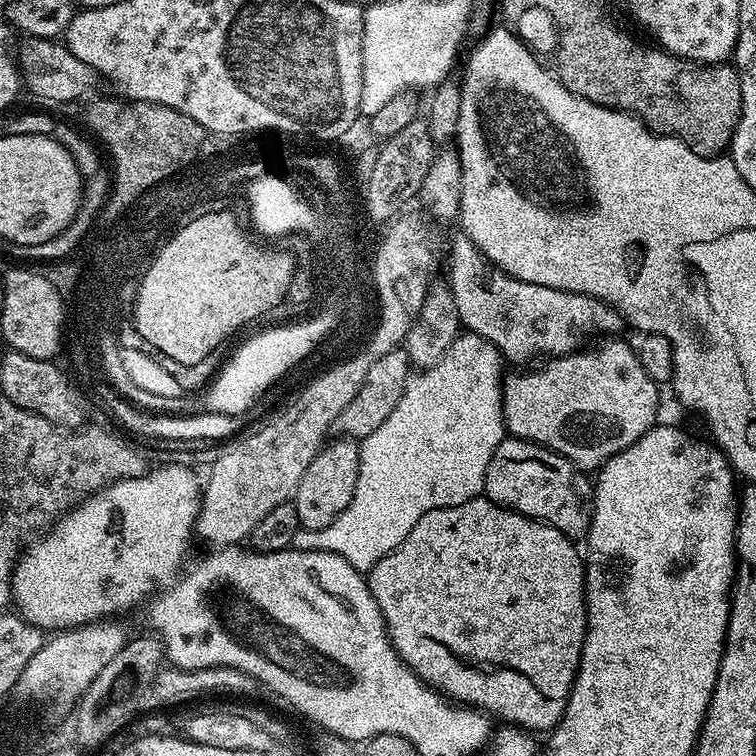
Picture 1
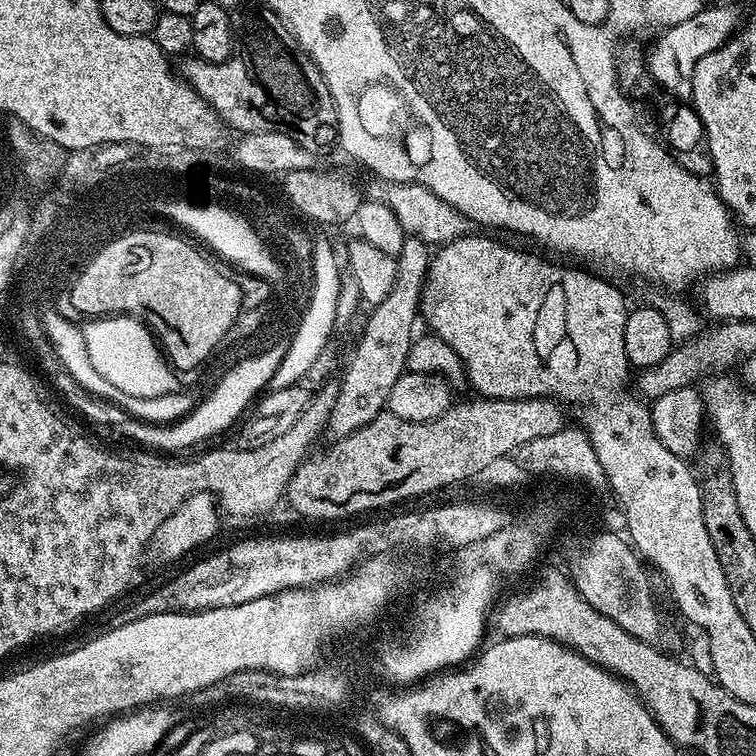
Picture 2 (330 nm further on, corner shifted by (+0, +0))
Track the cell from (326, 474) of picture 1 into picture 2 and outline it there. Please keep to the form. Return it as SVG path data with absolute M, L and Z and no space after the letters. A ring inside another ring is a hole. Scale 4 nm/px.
M405 235L402 250L396 257L394 286L391 287L390 294L369 311L371 314L360 334L348 366L342 378L339 379L338 399L334 402L334 409L331 411L327 427L333 437L349 436L354 430L368 425L380 412L385 411L394 383L407 369L409 346L414 339L412 328L416 320L418 322L418 309L422 304L423 286L431 264L432 252L430 246L420 236Z

